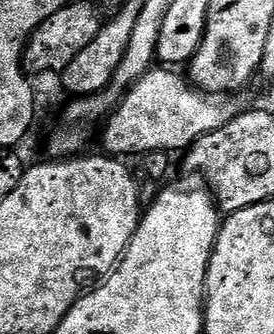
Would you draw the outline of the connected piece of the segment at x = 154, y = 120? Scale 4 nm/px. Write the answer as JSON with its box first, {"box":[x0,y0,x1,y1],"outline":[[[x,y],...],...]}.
{"box":[102,69,241,157],"outline":[[[152,69],[143,75],[137,82],[132,83],[129,90],[118,100],[117,106],[110,112],[106,120],[107,128],[103,131],[102,150],[111,157],[127,157],[123,155],[146,156],[148,151],[166,151],[174,153],[186,152],[193,146],[202,135],[207,135],[210,131],[221,129],[235,120],[235,116],[240,114],[241,106],[234,94],[208,95],[206,91],[199,90],[186,78],[178,75],[175,69]]]}

